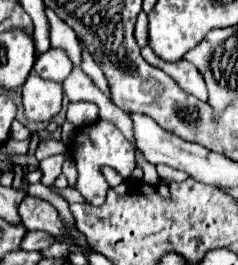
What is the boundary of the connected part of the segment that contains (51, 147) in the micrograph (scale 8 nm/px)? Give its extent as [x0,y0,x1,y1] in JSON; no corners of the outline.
[35,138,66,162]

